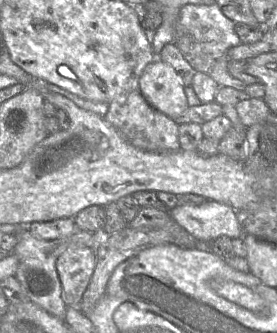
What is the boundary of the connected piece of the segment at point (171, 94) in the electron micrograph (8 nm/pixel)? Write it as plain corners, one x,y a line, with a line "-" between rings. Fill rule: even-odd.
159,55
145,68
139,91
148,103
175,120
189,107
185,85
178,73

